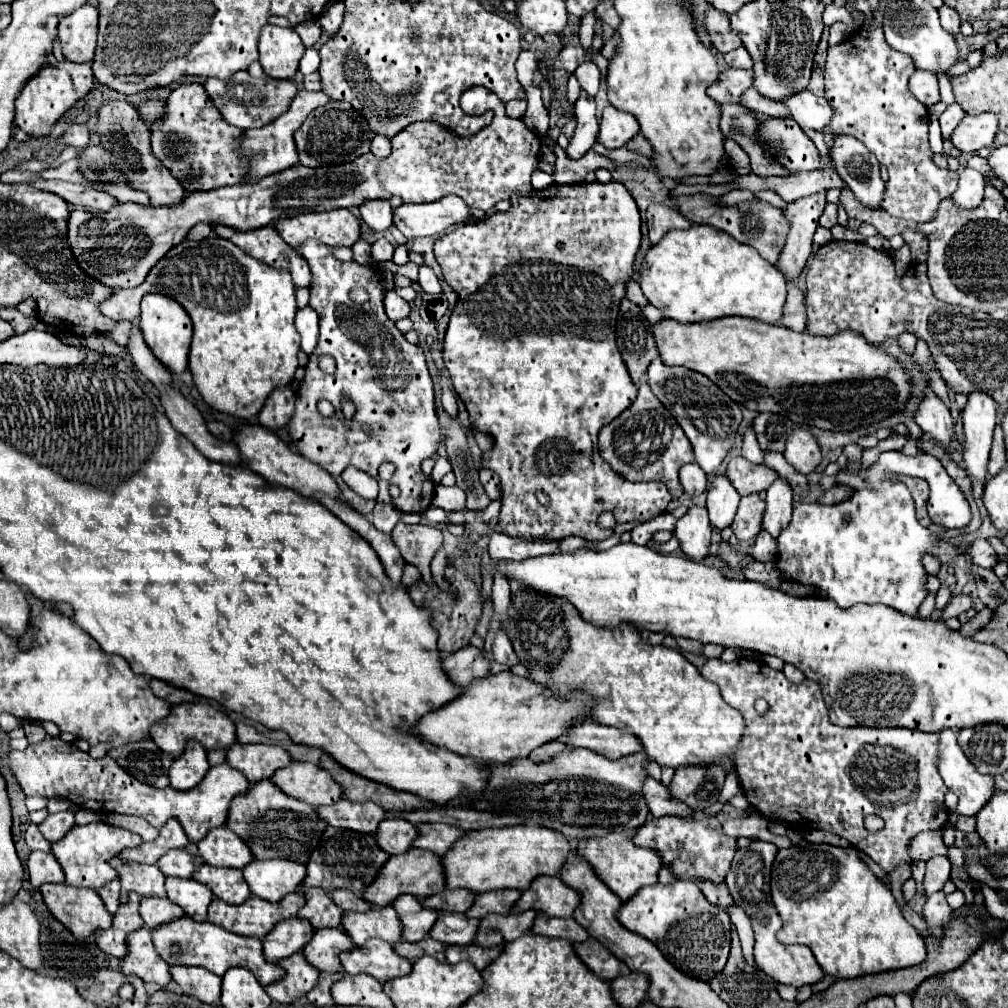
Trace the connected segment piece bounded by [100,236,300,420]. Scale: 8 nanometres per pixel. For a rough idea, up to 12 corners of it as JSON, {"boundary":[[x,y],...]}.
{"boundary":[[220,236],[184,240],[100,312],[148,292],[194,324],[204,402],[250,420],[294,380],[288,270]]}

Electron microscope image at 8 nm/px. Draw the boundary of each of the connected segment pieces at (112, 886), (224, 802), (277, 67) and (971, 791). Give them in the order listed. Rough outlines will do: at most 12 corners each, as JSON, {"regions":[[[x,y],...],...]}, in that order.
{"regions":[[[120,882],[104,884],[98,890],[108,912],[114,914],[120,906]],[[46,736],[8,762],[26,796],[176,818],[190,842],[224,826],[248,780],[226,762],[192,790],[154,788],[110,756]],[[268,24],[260,64],[270,78],[294,78],[306,46],[294,30]],[[952,730],[940,732],[940,776],[960,798],[943,831],[955,844],[956,820],[974,816],[996,792],[964,756]]]}

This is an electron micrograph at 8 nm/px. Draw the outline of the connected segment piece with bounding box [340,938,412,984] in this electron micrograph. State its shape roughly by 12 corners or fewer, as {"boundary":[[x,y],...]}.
{"boundary":[[370,938],[340,954],[348,974],[364,972],[382,984],[408,974],[412,964],[392,944]]}

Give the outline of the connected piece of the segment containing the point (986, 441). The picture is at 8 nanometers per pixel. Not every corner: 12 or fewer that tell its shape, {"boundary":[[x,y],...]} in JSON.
{"boundary":[[984,392],[962,408],[964,466],[984,480],[998,404]]}

